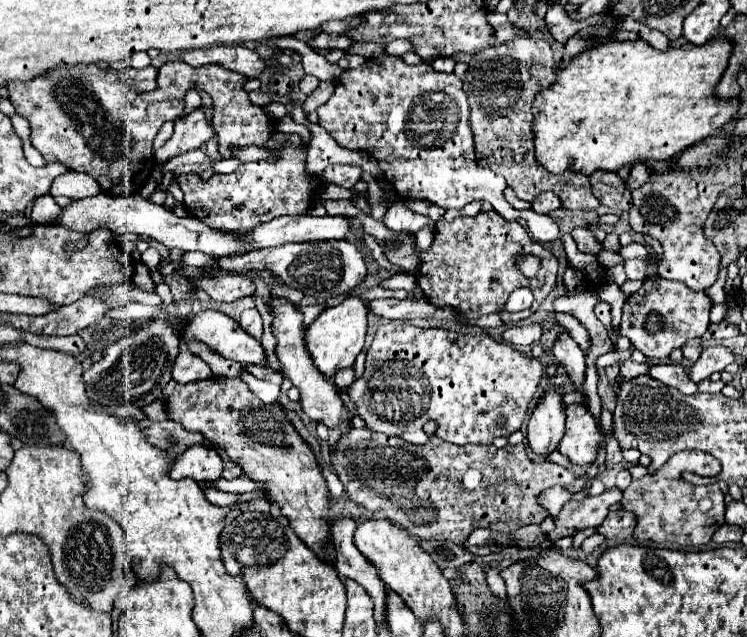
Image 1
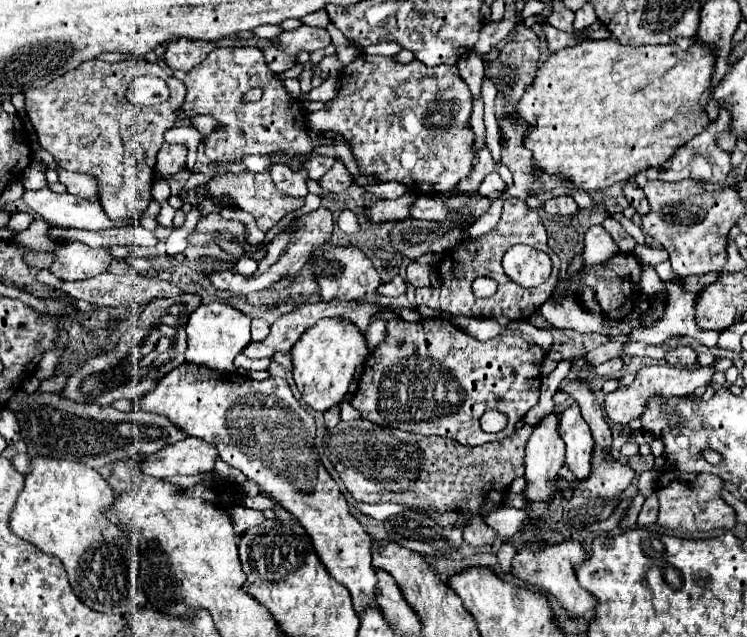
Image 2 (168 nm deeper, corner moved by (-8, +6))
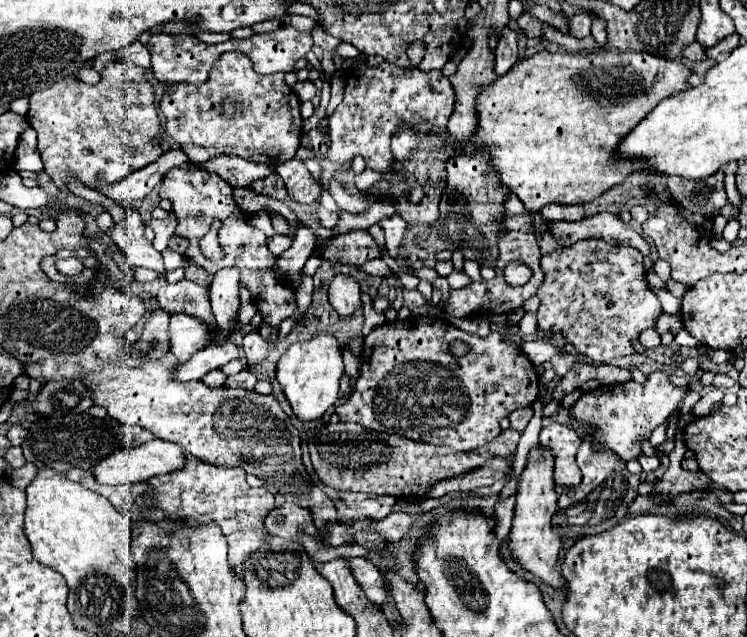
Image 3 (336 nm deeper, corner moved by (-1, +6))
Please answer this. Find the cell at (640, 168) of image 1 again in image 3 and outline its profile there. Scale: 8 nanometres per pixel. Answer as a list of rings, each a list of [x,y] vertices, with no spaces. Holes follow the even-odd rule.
[[[723,172],[705,178],[705,180],[679,180],[669,178],[667,186],[671,190],[671,196],[675,196],[675,202],[683,206],[685,210],[693,214],[719,214],[719,210],[727,204],[725,184],[723,184]]]

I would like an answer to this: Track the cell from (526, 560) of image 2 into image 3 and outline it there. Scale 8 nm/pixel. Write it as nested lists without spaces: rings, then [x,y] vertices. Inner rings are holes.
[[[535,446],[529,452],[527,468],[519,476],[517,504],[515,504],[515,518],[513,518],[513,532],[509,536],[509,546],[515,560],[525,570],[533,572],[537,578],[541,578],[553,588],[563,588],[563,584],[559,582],[561,574],[555,570],[561,550],[561,538],[551,528],[551,518],[555,510],[557,510],[557,494],[553,482],[553,456],[549,450]]]

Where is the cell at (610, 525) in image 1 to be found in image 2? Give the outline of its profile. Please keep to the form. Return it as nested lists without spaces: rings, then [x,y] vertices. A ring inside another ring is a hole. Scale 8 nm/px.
[[[654,492],[650,498],[646,498],[646,502],[644,502],[644,506],[642,506],[640,514],[638,514],[636,524],[640,528],[648,528],[650,524],[656,522],[656,516],[658,516],[658,498],[656,498],[656,492]]]

